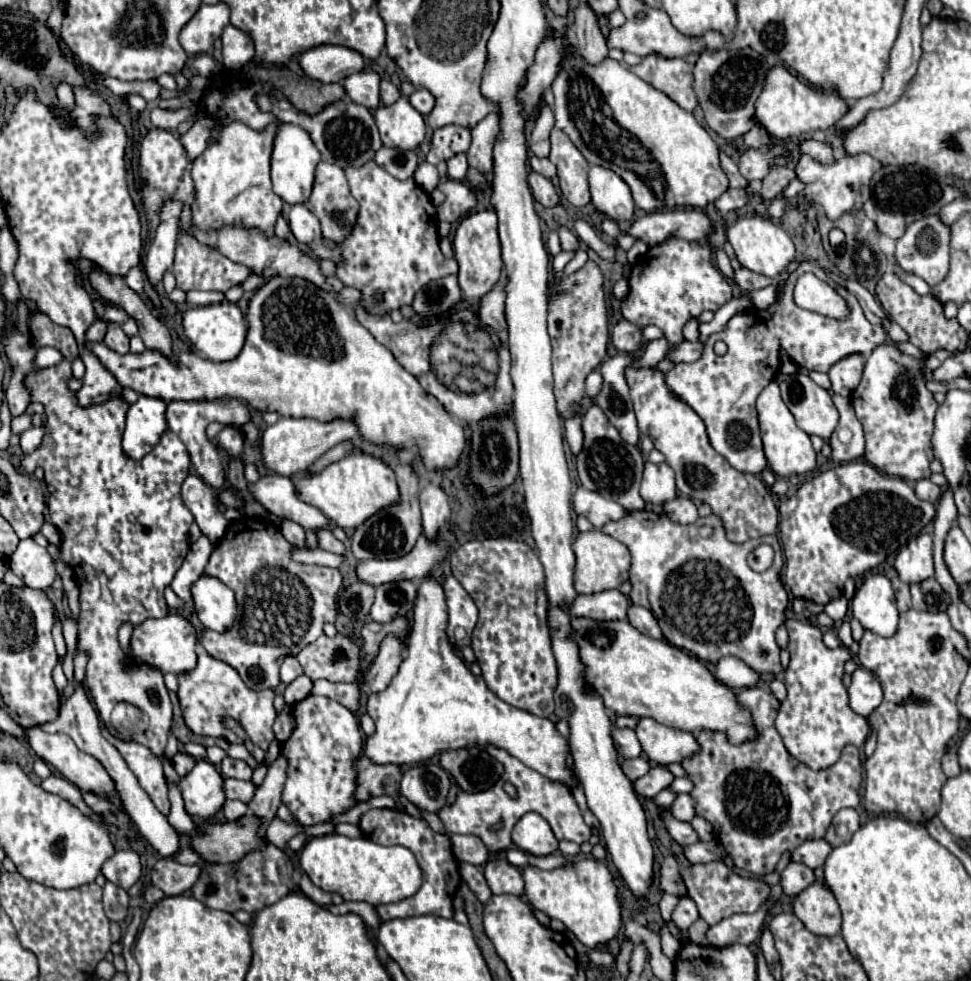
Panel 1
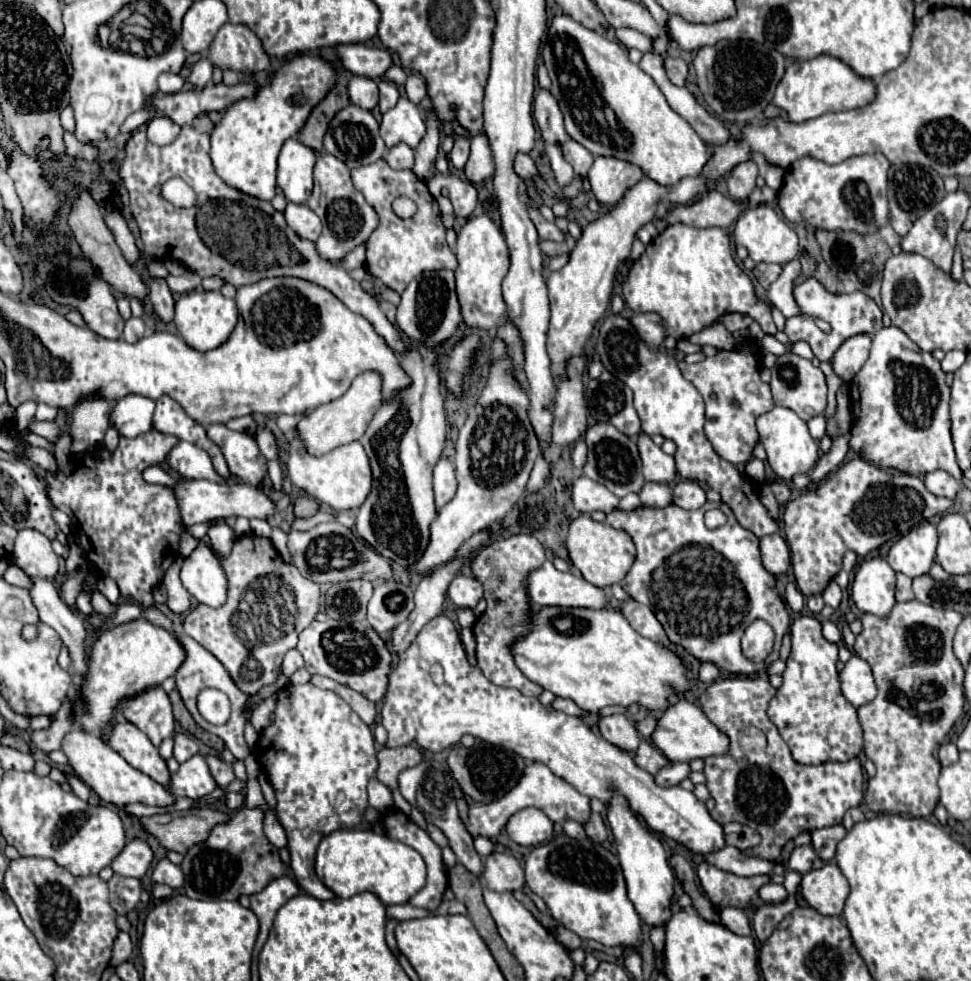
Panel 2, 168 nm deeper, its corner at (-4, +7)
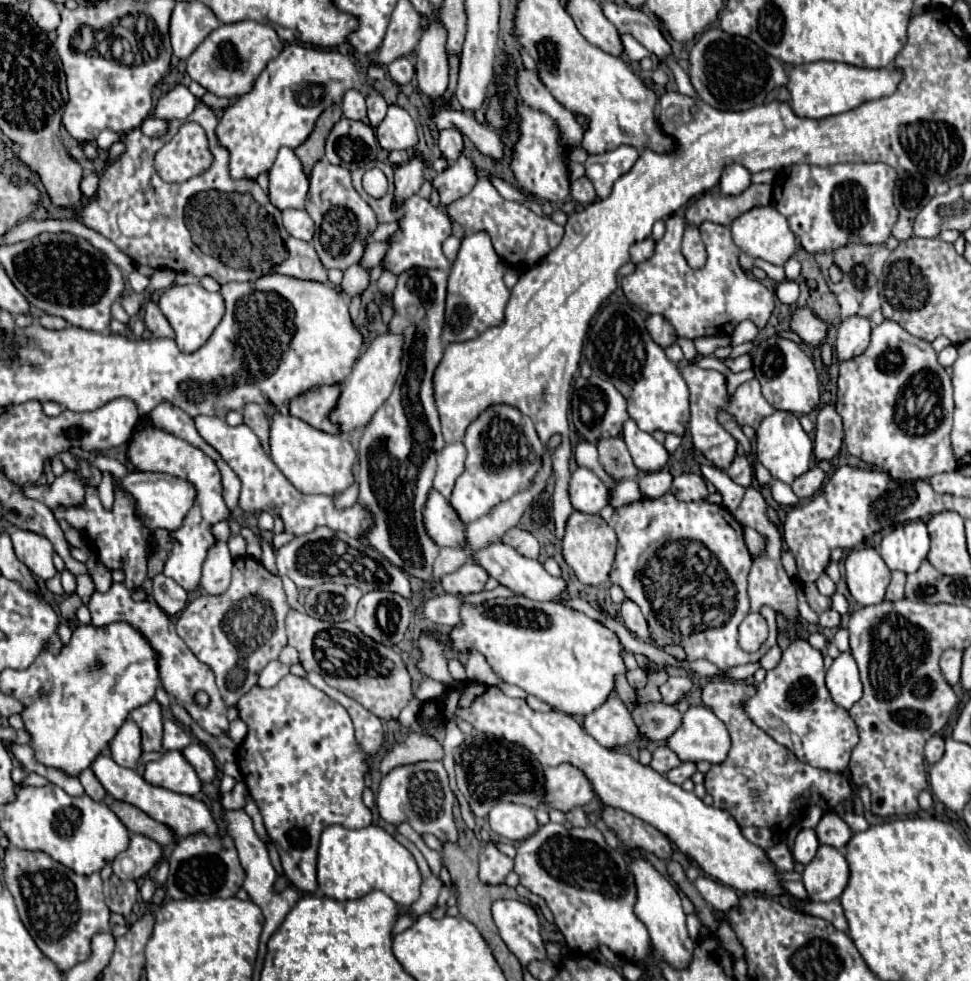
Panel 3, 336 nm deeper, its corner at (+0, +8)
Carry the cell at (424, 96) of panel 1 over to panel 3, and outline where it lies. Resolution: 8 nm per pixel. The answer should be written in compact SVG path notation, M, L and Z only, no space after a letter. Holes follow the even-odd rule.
M397 58L395 62L391 62L389 66L387 66L387 70L389 70L389 74L391 74L391 78L397 82L397 84L409 84L411 82L411 78L415 76L415 68L413 68L413 64L407 60L407 58Z

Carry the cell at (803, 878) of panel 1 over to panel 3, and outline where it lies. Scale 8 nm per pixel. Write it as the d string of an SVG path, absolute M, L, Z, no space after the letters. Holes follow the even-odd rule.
M801 830L795 838L795 846L793 846L793 858L801 864L809 864L813 860L813 856L817 854L819 842L815 836L815 830Z

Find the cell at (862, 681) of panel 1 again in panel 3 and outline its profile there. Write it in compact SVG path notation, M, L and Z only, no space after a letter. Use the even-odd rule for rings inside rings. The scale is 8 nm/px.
M841 652L841 656L827 670L827 688L833 696L833 702L845 710L861 700L863 684L859 680L857 662L849 652Z

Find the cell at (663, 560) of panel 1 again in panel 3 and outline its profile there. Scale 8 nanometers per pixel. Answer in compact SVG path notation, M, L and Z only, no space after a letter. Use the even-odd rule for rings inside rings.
M667 492L659 500L639 500L617 508L609 520L609 526L619 538L611 582L621 586L625 596L641 608L651 626L651 638L655 646L681 644L687 652L687 660L703 658L721 670L729 670L741 664L759 662L767 650L777 644L777 614L773 608L761 608L761 614L769 624L769 640L753 654L747 654L737 646L737 628L749 612L747 576L753 558L745 546L741 524L735 522L733 514L725 506L709 504L707 500L679 502L671 492Z

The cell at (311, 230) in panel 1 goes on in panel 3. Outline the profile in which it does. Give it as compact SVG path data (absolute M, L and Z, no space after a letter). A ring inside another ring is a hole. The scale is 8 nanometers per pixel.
M283 210L283 226L285 230L299 240L309 242L313 238L315 232L315 224L311 222L311 216L307 214L307 210Z

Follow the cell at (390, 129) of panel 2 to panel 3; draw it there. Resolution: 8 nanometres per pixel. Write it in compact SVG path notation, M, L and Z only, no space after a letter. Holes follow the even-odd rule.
M391 104L385 120L377 126L377 140L385 150L409 150L417 146L417 126L409 112Z

